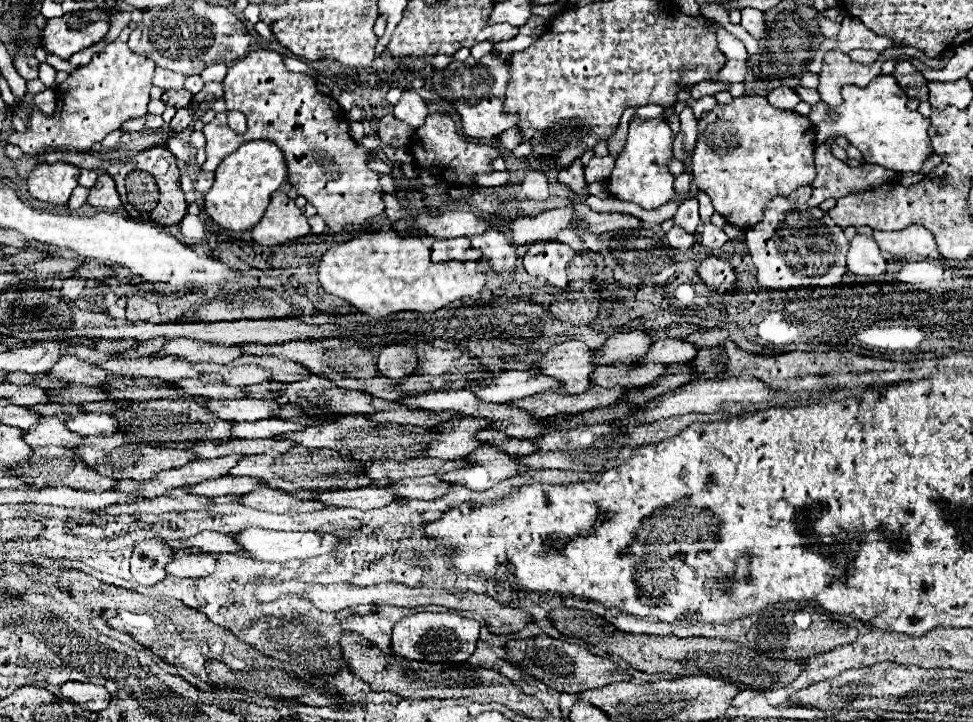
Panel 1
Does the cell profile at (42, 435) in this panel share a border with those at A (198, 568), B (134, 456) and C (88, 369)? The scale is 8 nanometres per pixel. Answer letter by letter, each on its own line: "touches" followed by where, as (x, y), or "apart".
A: apart
B: touches (78, 444)
C: apart

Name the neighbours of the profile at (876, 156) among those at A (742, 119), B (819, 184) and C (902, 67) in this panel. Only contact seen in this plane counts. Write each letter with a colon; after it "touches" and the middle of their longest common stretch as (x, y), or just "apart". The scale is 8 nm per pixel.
A: touches (815, 135)
B: touches (882, 167)
C: touches (897, 81)

